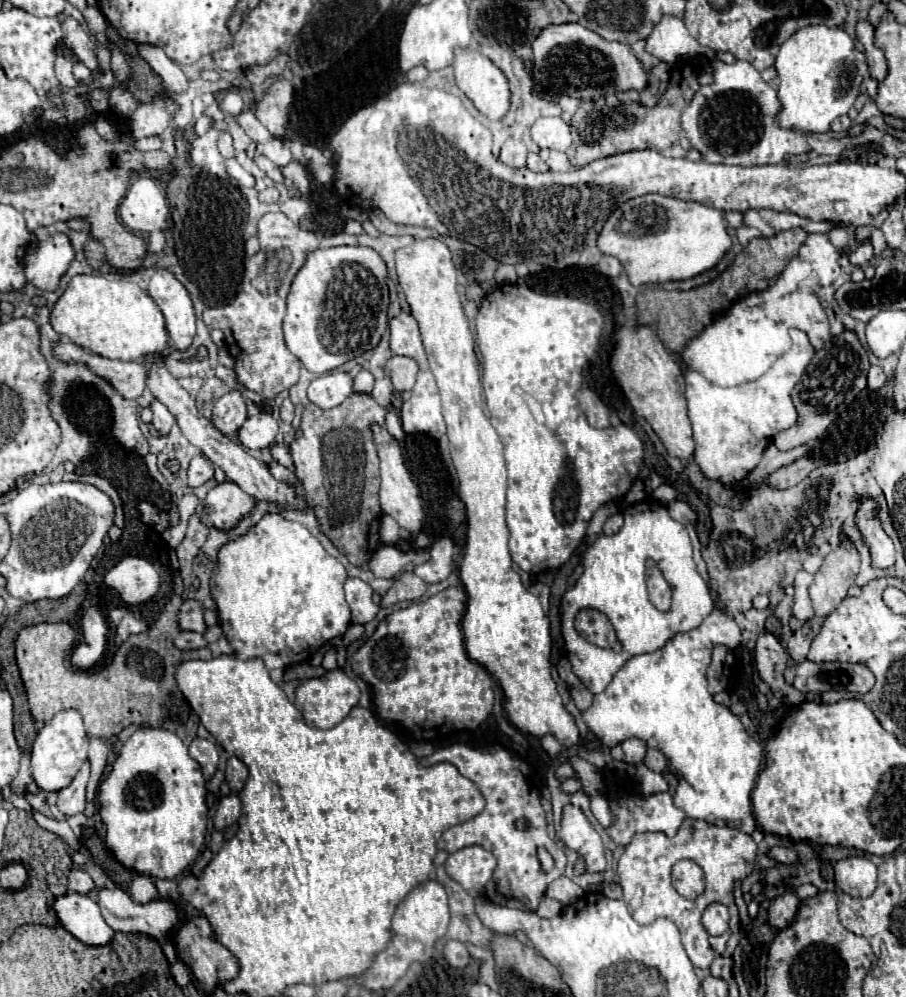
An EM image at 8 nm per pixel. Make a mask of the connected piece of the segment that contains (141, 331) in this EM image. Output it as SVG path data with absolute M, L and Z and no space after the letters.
M76 275L52 311L52 327L72 343L96 355L118 361L144 361L166 357L170 337L166 321L154 299L130 281L110 281L102 275Z

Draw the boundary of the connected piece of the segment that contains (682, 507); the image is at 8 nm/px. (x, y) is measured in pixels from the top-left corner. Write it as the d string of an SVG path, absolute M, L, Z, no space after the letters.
M672 501L670 505L668 505L668 513L674 517L674 519L678 519L680 523L696 523L696 515L694 515L694 511L688 507L688 503L686 501Z

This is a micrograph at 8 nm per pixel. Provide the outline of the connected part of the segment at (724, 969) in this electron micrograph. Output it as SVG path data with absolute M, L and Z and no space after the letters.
M720 955L712 961L710 965L710 971L714 977L720 977L720 979L730 979L732 977L732 967L734 967L734 959L732 957L726 957L726 955Z

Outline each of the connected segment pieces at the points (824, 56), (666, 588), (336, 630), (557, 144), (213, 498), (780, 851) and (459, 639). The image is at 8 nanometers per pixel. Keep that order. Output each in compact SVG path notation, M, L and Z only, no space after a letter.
M806 25L798 29L790 39L786 39L780 47L780 53L776 57L776 71L780 77L778 97L782 103L782 111L778 113L778 125L780 127L794 127L804 133L824 133L830 129L830 123L846 115L850 107L854 105L860 85L864 77L868 75L868 61L866 55L856 51L854 39L842 29L842 27L826 27L826 25Z
M648 559L646 563L648 567L648 595L650 595L650 601L654 603L656 609L660 611L668 611L670 609L670 583L664 579L662 571L656 567L656 563L652 559Z
M266 515L244 537L228 543L218 553L218 567L212 573L210 587L212 597L220 611L220 625L232 645L238 659L260 657L276 685L284 685L284 671L298 661L304 661L300 653L316 651L334 637L342 635L350 625L350 605L344 597L344 583L348 569L326 553L320 541L300 523L286 521L282 515Z
M542 117L532 125L530 133L540 149L566 151L572 143L570 125L562 117Z
M224 481L212 487L204 501L202 523L206 527L230 531L256 507L256 499L246 495L236 483Z
M774 847L774 849L770 851L770 857L774 857L774 859L780 861L780 863L794 863L798 855L796 855L794 849L788 849L788 847Z
M448 587L424 603L390 613L378 625L374 635L354 653L352 669L372 687L378 717L386 723L398 723L406 727L416 740L434 741L443 732L442 726L445 726L446 736L458 729L476 729L492 713L492 677L486 669L482 669L482 665L468 659L464 649L464 635L460 631L464 609L466 593L462 587Z

